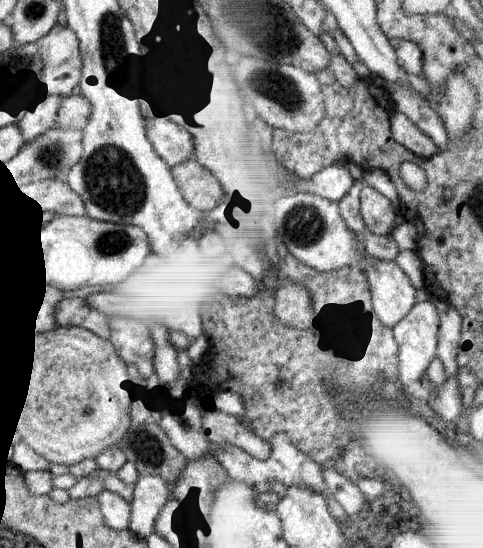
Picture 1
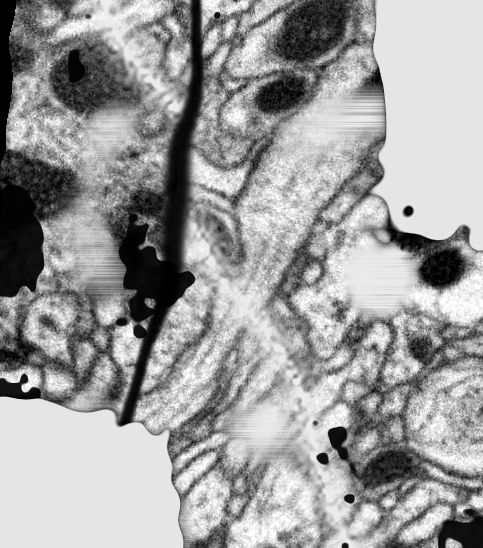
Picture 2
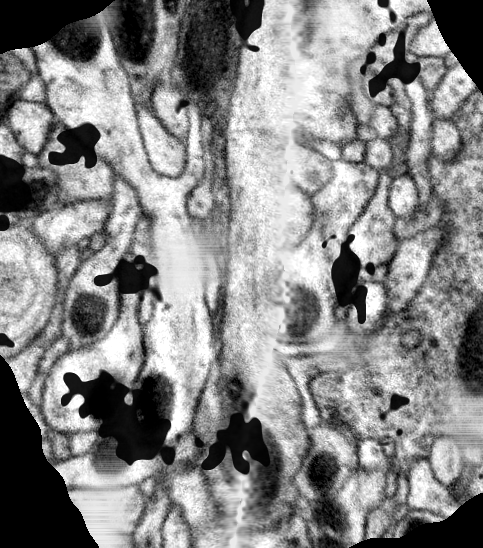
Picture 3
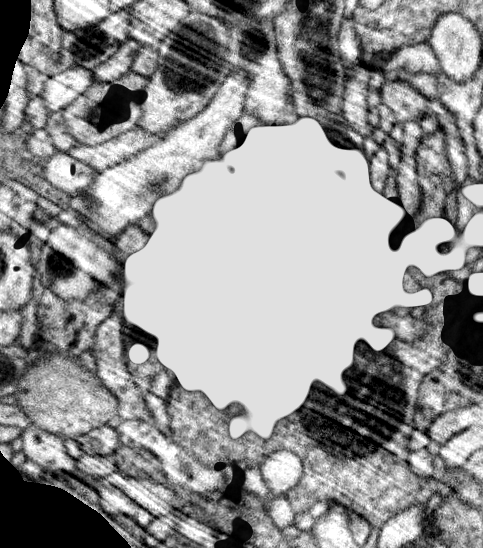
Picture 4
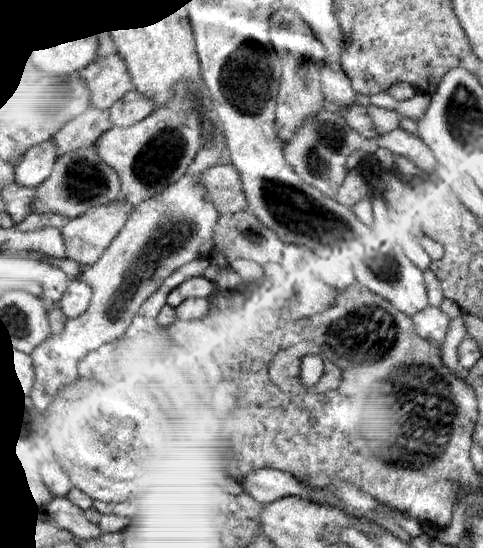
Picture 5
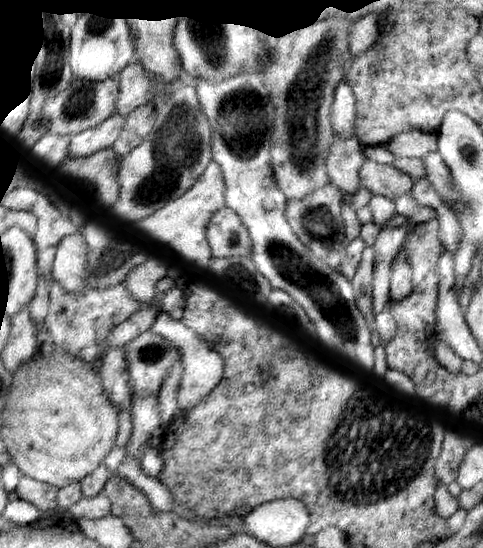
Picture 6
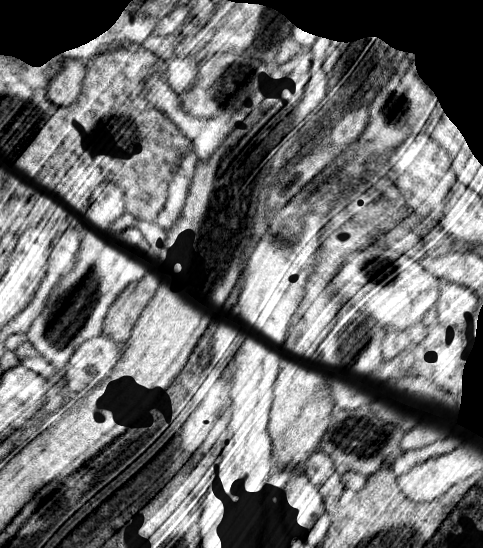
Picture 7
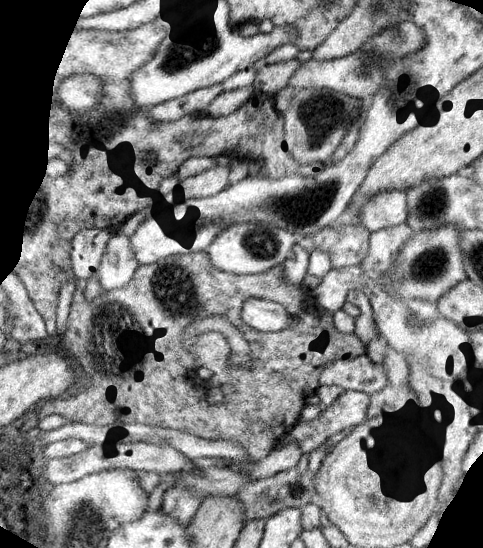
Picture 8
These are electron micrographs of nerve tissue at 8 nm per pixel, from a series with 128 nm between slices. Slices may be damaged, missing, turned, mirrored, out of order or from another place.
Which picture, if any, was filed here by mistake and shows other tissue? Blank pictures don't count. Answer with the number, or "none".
none

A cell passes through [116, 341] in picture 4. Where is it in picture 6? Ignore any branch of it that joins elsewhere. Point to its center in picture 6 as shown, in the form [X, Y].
[111, 366]

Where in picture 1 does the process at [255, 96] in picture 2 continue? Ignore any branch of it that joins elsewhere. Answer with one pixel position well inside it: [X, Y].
[288, 99]

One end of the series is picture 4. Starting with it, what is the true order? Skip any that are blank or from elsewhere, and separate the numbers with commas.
4, 6, 5, 8, 1, 2, 3, 7

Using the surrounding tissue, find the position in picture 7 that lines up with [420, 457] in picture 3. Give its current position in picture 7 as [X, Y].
[100, 82]

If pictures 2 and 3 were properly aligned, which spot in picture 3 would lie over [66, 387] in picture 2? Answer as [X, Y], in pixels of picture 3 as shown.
[351, 67]

